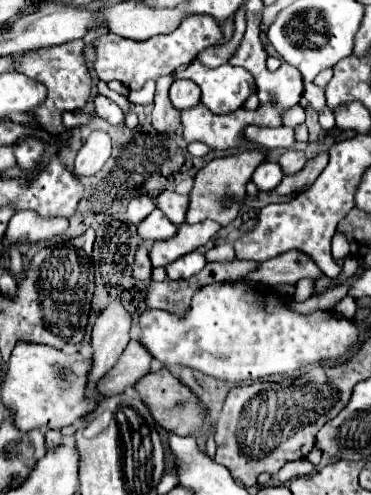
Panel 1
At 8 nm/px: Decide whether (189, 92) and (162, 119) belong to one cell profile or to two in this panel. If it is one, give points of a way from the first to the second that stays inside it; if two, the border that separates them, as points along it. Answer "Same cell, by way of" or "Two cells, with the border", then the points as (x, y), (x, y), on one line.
Two cells, with the border (175, 78), (174, 83), (170, 86), (169, 97), (172, 101), (172, 104), (174, 105), (174, 108), (177, 108), (179, 111), (181, 111)

